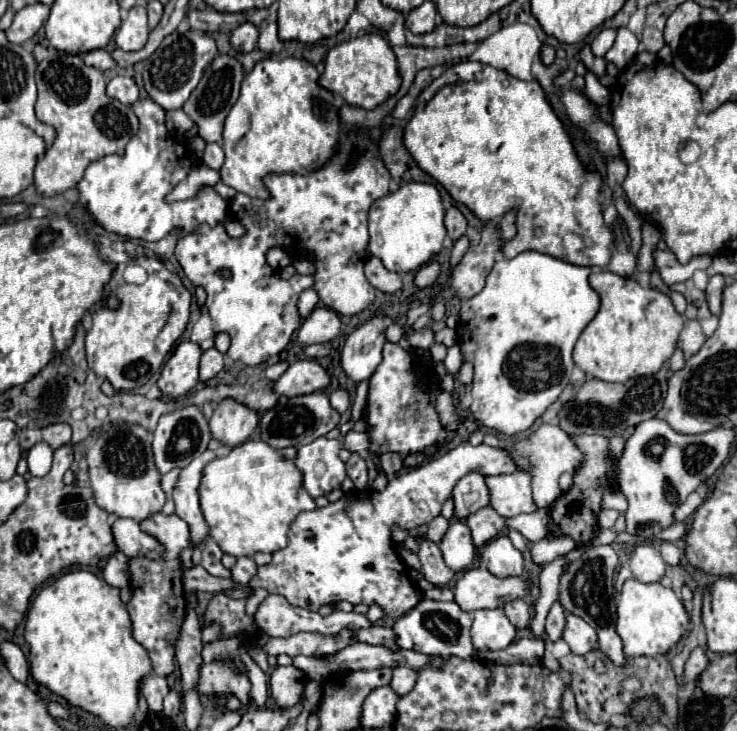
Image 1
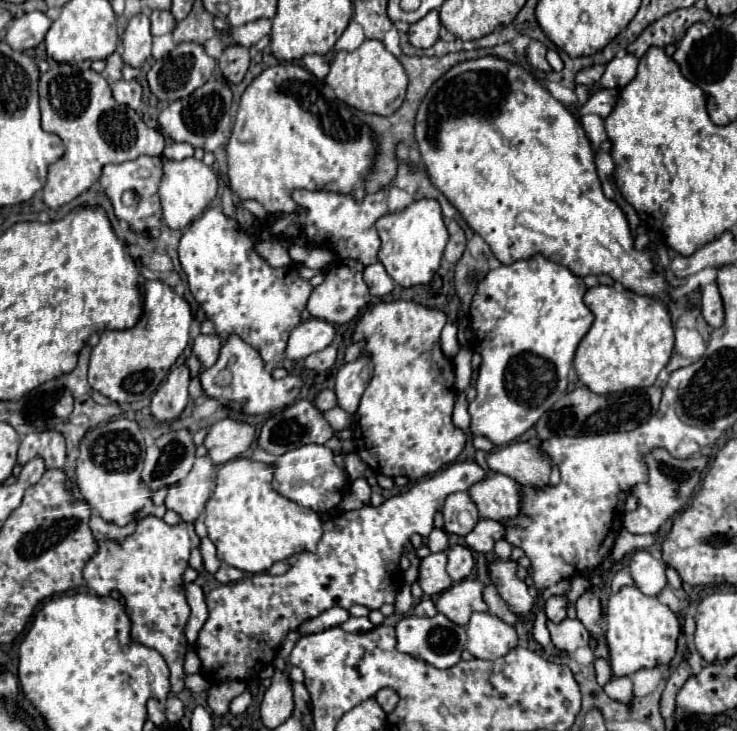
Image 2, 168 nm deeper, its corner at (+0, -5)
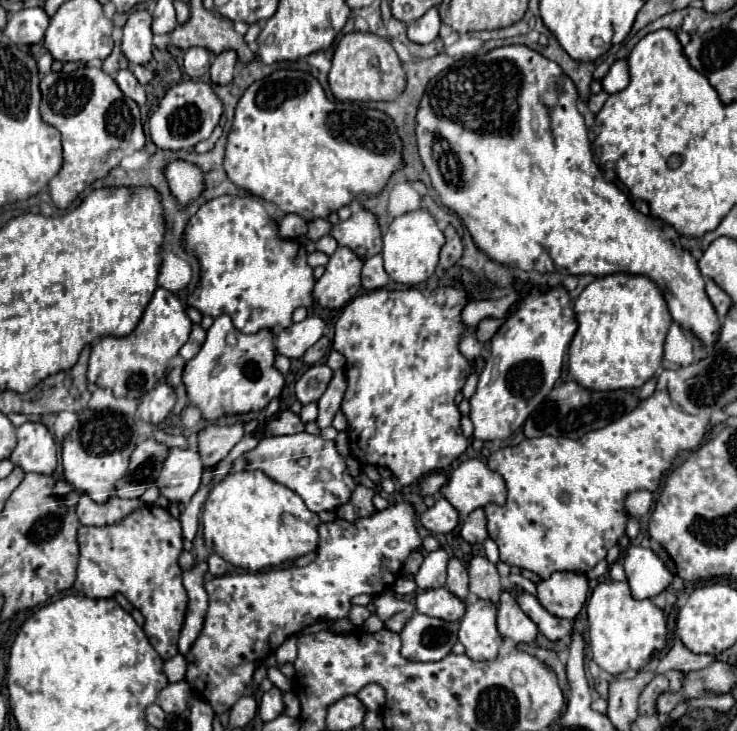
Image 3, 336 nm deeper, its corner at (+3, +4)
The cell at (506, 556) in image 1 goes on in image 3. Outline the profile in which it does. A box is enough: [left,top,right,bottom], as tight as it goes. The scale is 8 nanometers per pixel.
[498,585,536,643]

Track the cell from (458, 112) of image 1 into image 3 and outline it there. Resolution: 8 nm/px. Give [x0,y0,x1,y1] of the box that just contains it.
[416,45,720,345]

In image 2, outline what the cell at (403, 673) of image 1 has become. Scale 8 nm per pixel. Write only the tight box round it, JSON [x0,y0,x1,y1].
[375,688,399,712]

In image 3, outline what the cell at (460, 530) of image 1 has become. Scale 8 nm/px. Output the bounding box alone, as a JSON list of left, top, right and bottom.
[446,557,468,599]

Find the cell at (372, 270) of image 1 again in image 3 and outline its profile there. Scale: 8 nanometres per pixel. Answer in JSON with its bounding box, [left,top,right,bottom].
[362,255,388,291]

